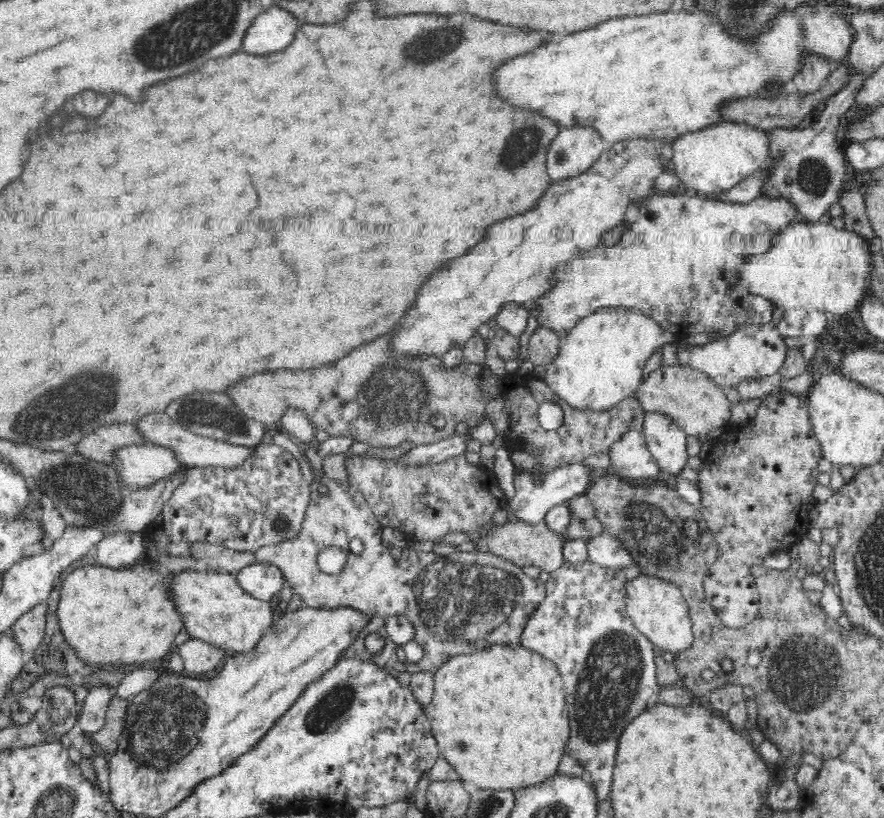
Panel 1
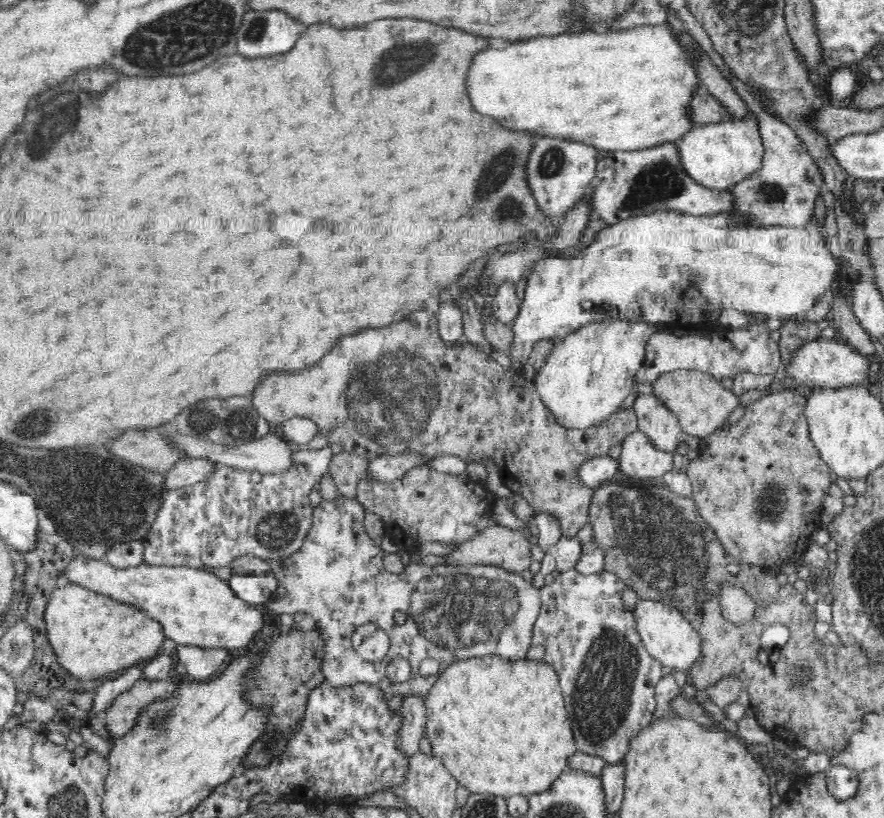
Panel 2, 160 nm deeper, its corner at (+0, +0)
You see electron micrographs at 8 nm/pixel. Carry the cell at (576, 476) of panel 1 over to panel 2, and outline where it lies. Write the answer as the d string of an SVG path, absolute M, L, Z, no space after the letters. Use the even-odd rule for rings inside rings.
M608 455L594 457L583 462L576 469L576 478L582 486L595 489L607 482L618 478L618 465L616 459Z

